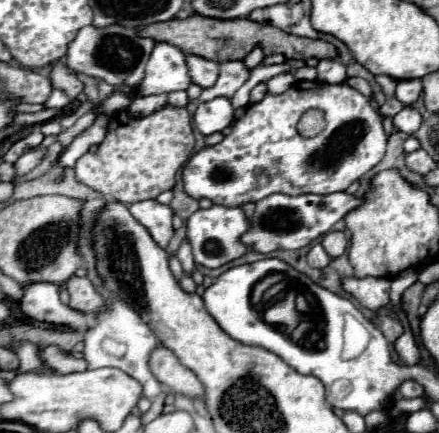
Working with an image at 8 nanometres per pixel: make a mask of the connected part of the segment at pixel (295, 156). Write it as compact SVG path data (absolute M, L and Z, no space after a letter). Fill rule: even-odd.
M304 80L296 82L284 94L266 94L262 102L250 104L246 114L232 126L232 132L220 144L198 150L184 166L184 190L196 200L210 198L214 204L222 206L244 206L276 192L288 196L332 194L346 190L352 182L374 168L384 152L384 136L374 136L374 108L368 104L366 96L346 84L314 84L312 88ZM310 108L324 112L326 128L314 138L304 138L298 134L296 126L300 116Z

